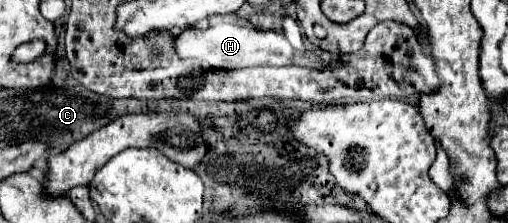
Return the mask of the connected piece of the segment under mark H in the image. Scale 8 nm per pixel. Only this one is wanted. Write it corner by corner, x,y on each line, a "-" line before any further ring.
219,23
209,25
207,29
187,29
175,35
175,53
181,59
199,59
205,63
217,63
219,69
239,69
257,67
257,65
291,65
293,63
293,47
285,39
285,35
273,31
257,31
251,27

